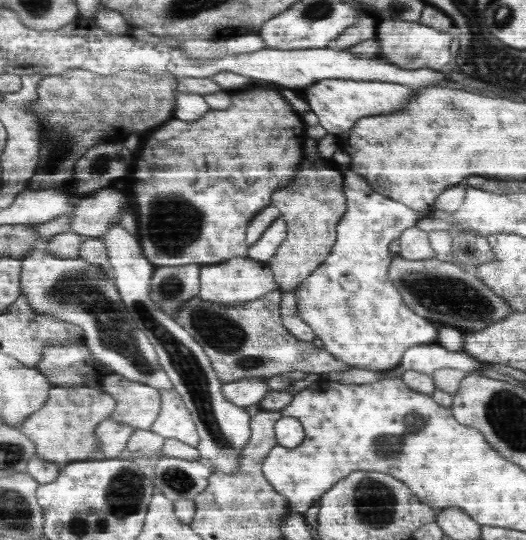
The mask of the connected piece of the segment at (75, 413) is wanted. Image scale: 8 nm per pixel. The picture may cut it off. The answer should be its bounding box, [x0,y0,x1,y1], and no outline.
[21,385,117,466]

